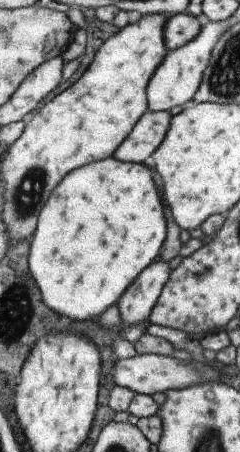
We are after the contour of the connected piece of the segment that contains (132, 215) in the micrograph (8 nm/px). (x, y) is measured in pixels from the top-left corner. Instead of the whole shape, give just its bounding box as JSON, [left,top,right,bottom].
[26,156,165,321]

